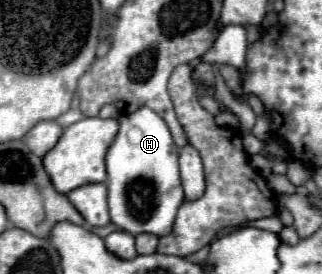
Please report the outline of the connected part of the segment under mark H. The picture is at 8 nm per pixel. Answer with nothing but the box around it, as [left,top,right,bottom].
[107,107,185,237]

